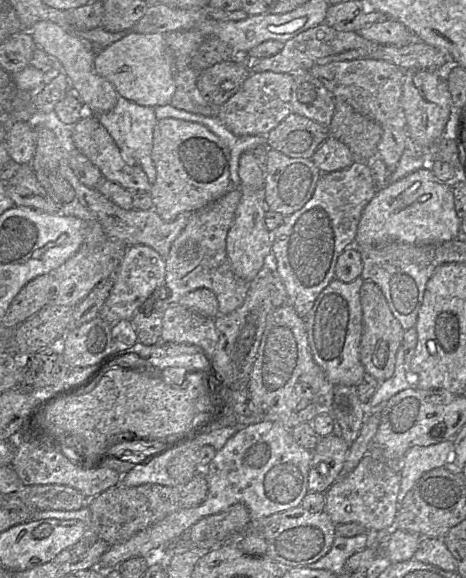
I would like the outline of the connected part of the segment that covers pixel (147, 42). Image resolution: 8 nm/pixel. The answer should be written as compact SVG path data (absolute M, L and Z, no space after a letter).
M132 32L96 54L94 68L109 81L118 95L144 107L166 106L171 103L176 86L174 58L163 34Z

